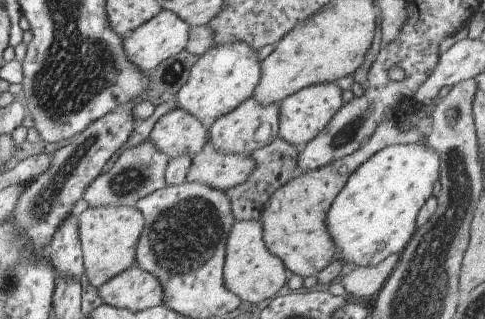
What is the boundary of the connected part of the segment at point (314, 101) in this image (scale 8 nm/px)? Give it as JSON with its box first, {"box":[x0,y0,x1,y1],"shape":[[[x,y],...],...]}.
{"box":[280,82,344,145],"shape":[[[322,82],[283,99],[280,102],[280,136],[290,145],[303,145],[313,140],[344,105],[343,90],[335,82]]]}

